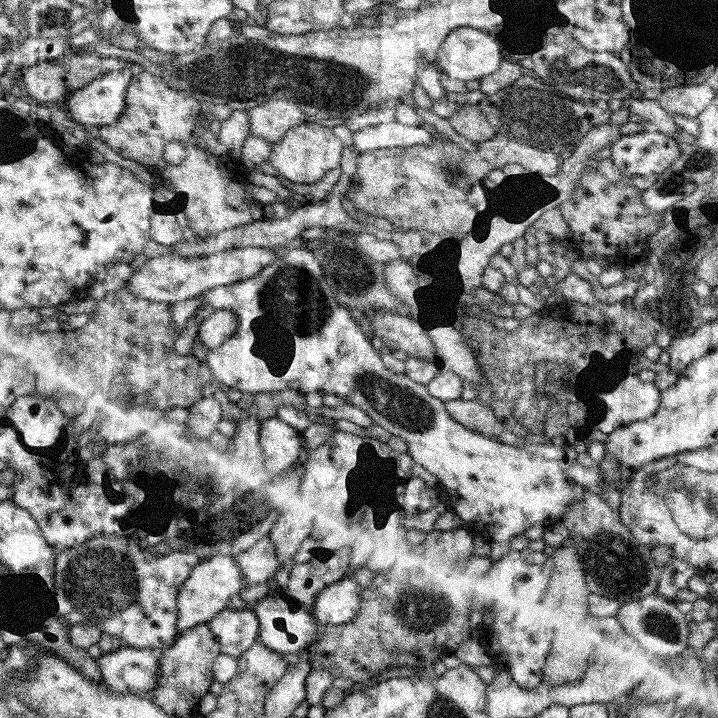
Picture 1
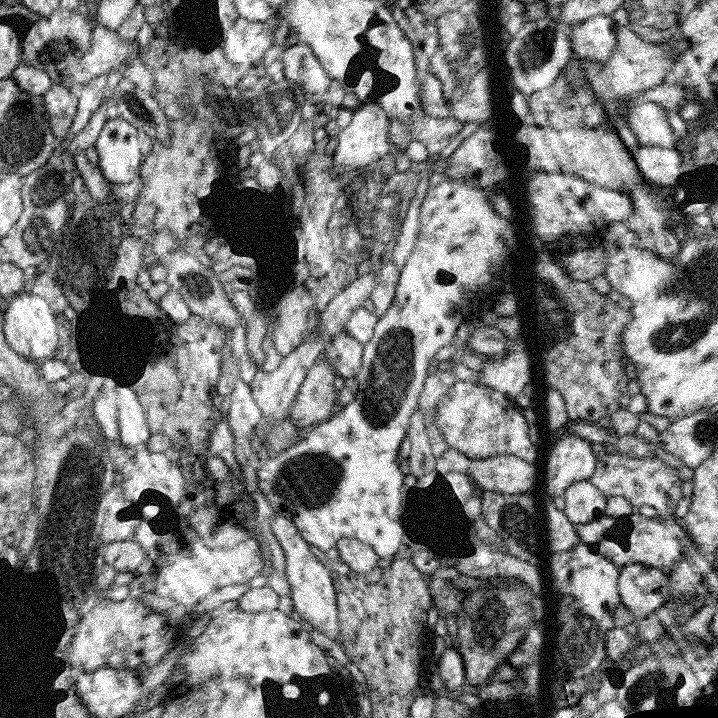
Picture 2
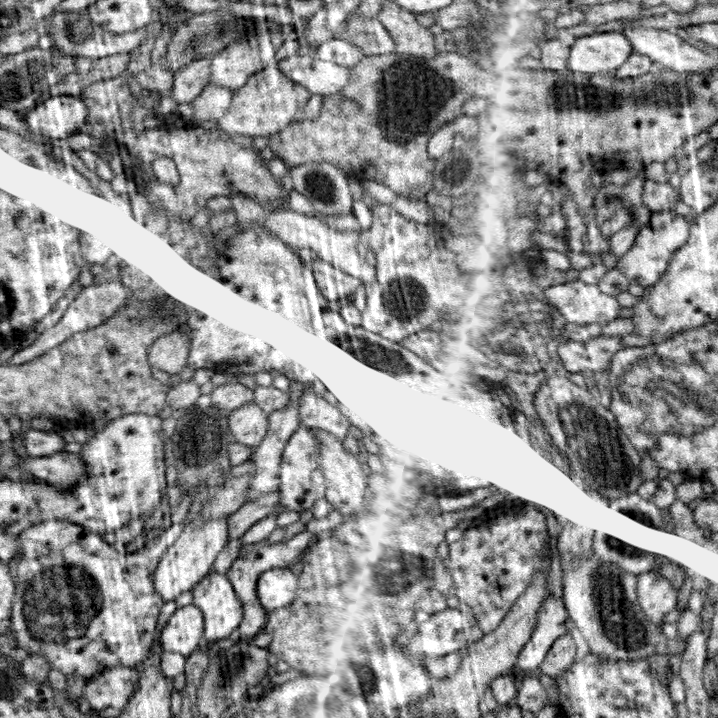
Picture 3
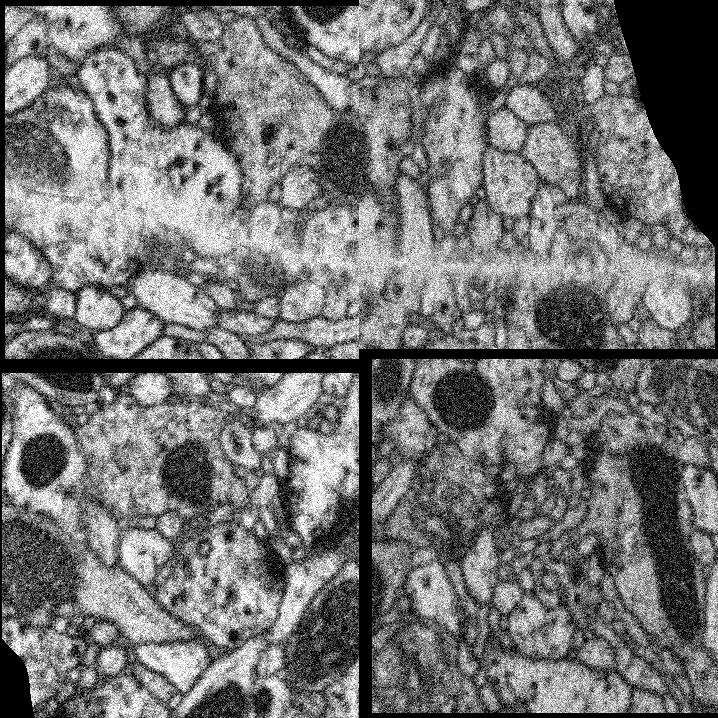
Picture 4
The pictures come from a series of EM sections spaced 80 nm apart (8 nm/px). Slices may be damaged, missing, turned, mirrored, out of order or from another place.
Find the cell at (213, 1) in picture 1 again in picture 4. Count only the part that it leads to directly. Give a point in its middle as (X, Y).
(580, 14)

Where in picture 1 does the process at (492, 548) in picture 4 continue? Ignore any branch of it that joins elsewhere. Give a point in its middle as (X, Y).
(623, 398)

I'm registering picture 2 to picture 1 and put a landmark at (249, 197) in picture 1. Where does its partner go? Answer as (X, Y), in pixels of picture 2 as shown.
(209, 528)

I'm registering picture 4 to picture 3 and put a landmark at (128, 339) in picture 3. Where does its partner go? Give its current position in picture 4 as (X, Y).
(314, 141)

